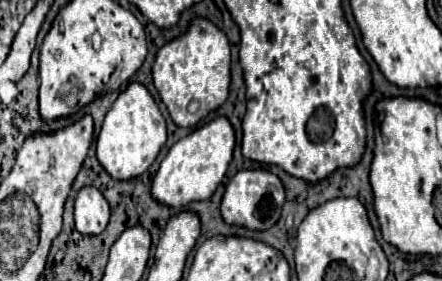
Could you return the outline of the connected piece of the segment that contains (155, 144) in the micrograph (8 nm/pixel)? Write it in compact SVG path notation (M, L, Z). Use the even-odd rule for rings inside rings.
M129 83L129 87L121 91L117 101L105 115L101 133L97 137L97 159L101 161L105 171L117 181L139 177L157 159L165 141L167 127L155 99L141 83Z

